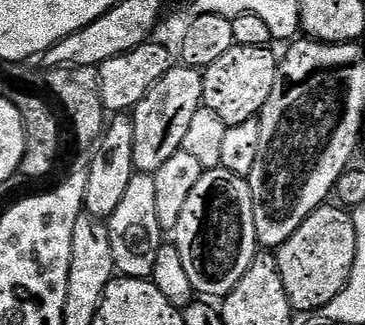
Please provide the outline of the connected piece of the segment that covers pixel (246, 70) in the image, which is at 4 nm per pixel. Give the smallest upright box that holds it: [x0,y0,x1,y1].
[202,46,279,126]

